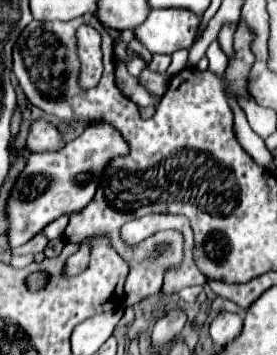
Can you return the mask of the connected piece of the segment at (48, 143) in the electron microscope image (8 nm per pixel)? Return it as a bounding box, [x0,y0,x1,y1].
[27,121,65,153]

